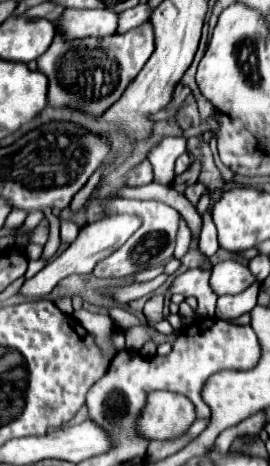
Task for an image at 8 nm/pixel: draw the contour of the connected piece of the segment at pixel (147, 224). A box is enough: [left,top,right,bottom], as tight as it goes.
[94,198,180,278]

